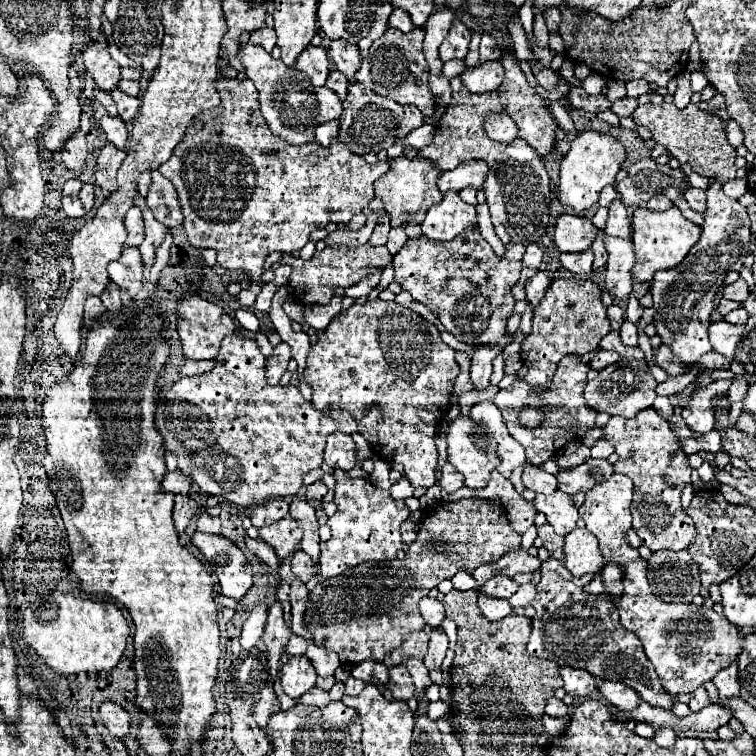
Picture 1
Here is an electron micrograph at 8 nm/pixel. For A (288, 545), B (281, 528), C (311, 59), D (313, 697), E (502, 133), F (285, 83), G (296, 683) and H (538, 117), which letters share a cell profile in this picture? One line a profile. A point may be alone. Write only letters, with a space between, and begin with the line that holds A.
A B
C
D
E
F
G
H

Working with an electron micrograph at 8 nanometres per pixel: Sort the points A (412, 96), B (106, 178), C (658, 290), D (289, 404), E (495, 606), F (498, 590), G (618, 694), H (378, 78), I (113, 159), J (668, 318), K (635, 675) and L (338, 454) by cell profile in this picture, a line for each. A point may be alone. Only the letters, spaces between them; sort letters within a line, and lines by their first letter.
A H
B I
C J
D
E
F
G
K
L

